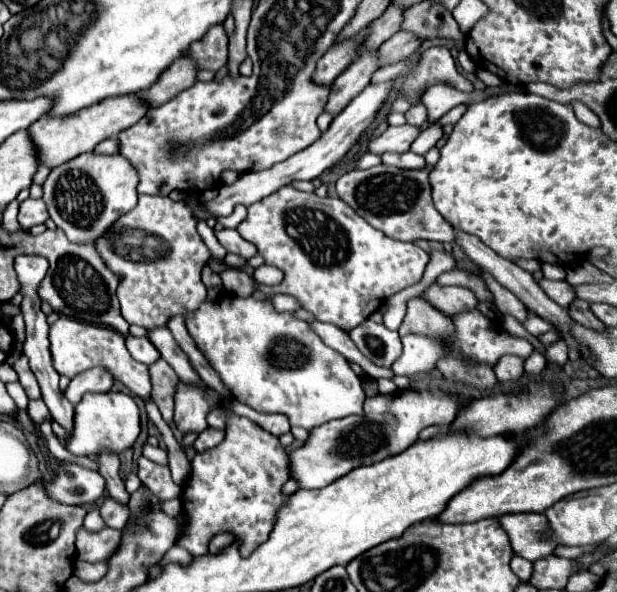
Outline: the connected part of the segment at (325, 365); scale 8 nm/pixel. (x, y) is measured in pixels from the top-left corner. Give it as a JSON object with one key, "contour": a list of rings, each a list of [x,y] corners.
{"contour":[[[222,295],[216,301],[204,301],[196,311],[186,311],[186,329],[196,341],[202,355],[218,371],[226,389],[240,401],[260,413],[282,413],[292,427],[314,429],[332,419],[342,419],[362,411],[366,399],[362,379],[350,369],[350,363],[326,347],[306,321],[296,319],[292,313],[278,313],[270,299]]]}

